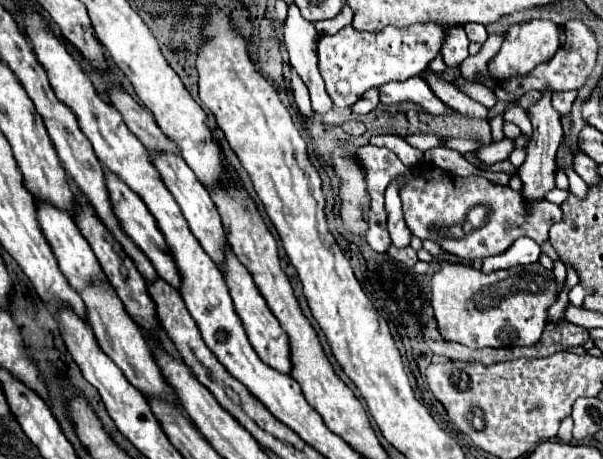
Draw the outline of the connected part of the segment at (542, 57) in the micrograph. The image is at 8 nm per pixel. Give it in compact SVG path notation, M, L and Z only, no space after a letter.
M529 20L529 22L515 24L507 30L505 42L503 42L501 50L497 52L497 56L489 62L487 72L497 82L517 78L517 76L527 76L537 64L549 62L549 58L553 58L557 48L559 48L559 28L555 22L551 22L551 20Z

